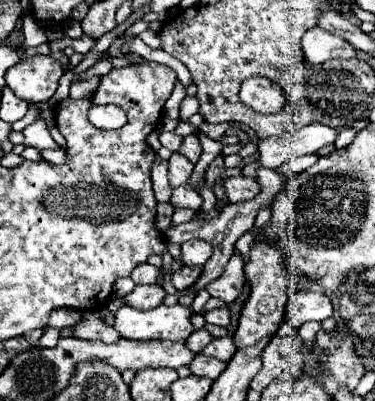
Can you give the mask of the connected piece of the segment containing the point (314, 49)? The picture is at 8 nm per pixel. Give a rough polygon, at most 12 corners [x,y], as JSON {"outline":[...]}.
{"outline":[[313,27],[303,35],[307,67],[353,59],[355,47]]}

